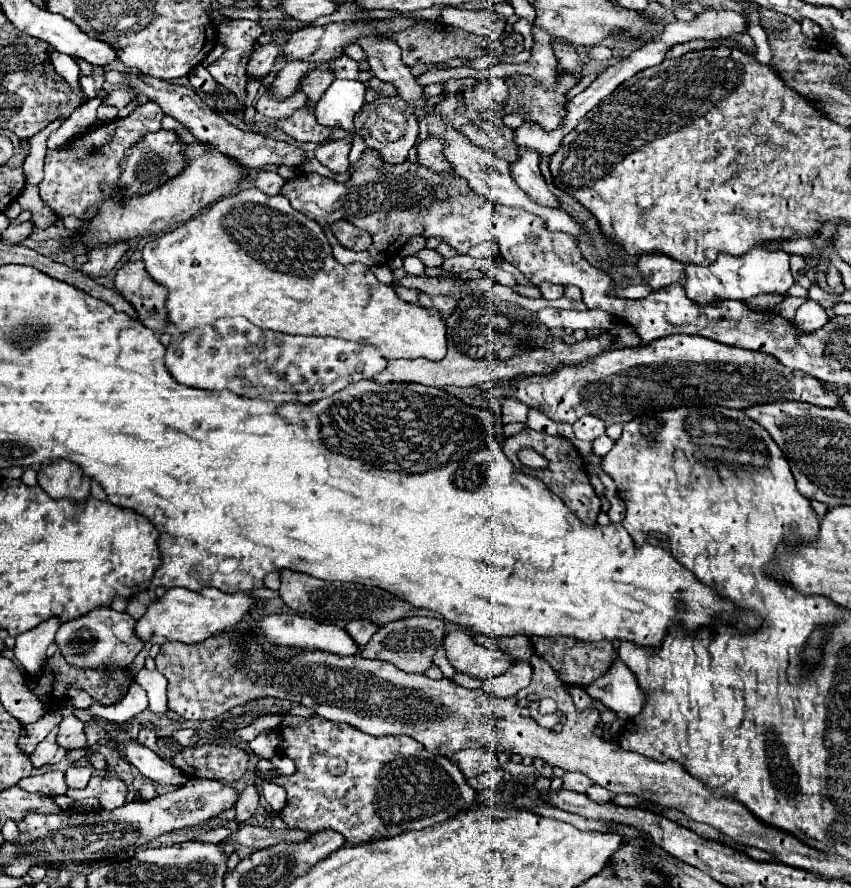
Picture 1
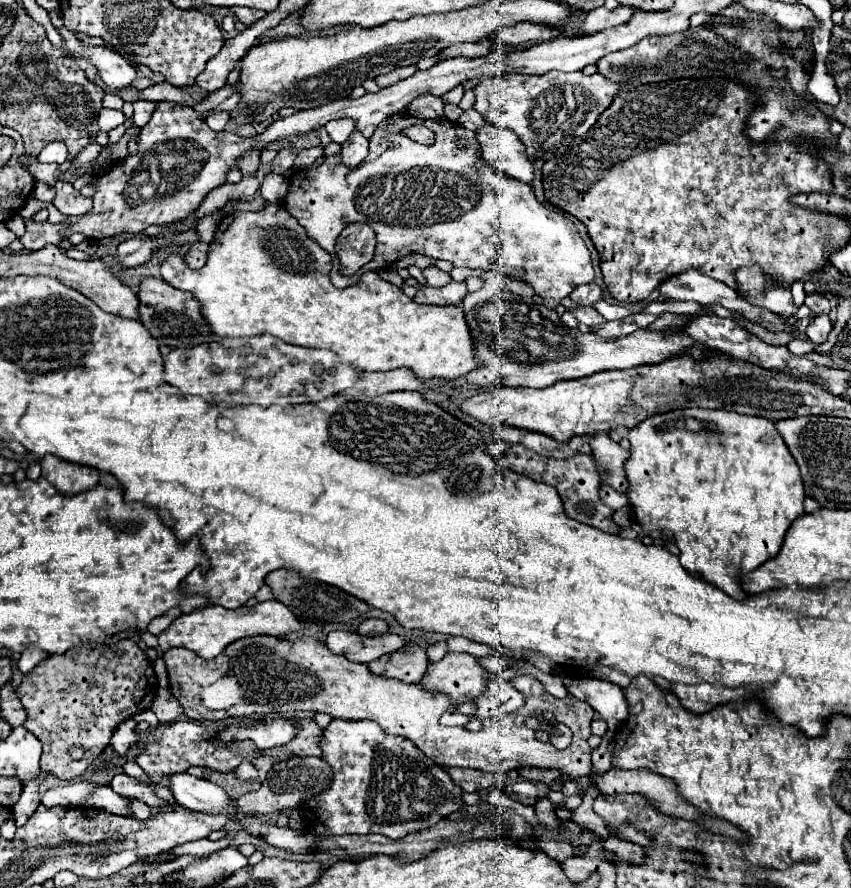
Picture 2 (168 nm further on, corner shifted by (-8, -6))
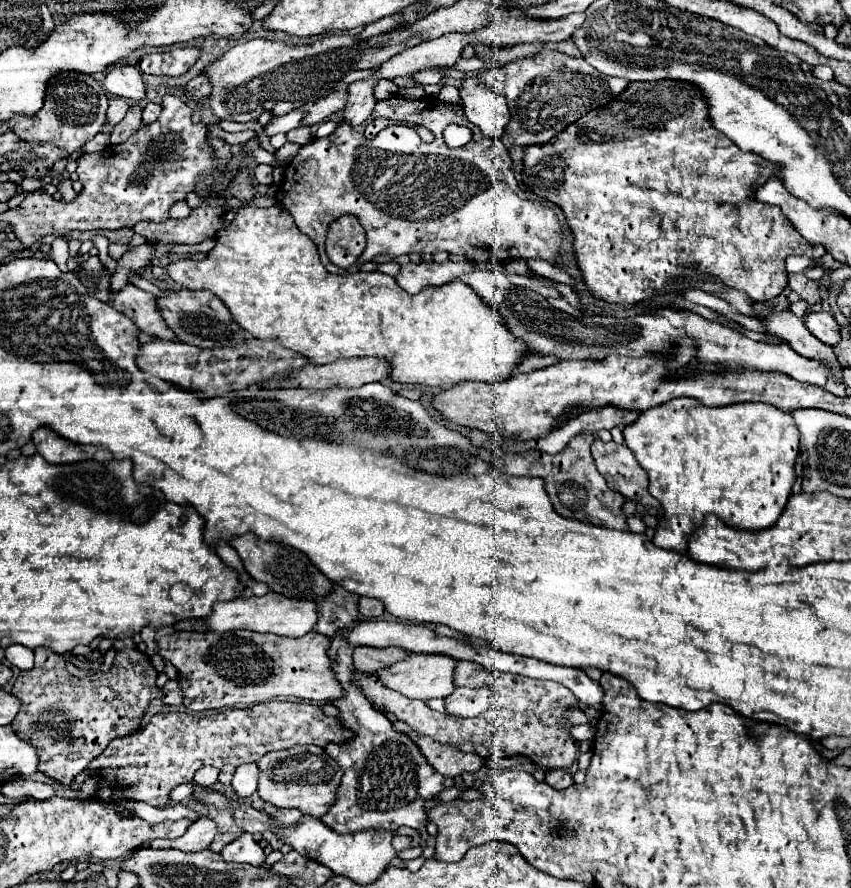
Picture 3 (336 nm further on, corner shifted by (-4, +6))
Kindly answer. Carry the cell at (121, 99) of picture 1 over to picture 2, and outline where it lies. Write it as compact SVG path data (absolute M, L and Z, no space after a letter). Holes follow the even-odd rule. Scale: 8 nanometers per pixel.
M136 101L134 103L134 123L138 127L144 127L150 121L154 111L156 111L156 103L152 103L152 101Z

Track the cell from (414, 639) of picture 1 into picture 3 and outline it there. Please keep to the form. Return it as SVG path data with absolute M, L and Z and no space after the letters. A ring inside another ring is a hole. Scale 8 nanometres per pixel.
M356 647L354 649L354 667L362 673L376 673L384 667L392 667L392 663L404 661L408 651L398 647L386 647L386 649L374 649L374 647Z

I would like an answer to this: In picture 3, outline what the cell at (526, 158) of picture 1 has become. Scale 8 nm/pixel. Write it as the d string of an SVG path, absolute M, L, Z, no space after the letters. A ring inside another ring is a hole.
M472 77L464 79L460 95L468 121L478 125L488 139L498 141L504 135L504 129L510 119L504 95L480 85L480 81Z

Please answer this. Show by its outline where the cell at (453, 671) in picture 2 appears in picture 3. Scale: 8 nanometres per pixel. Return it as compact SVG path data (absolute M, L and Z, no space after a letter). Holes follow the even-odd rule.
M410 653L404 661L394 663L388 669L378 671L378 677L386 687L390 687L390 689L394 689L394 691L398 691L398 693L402 693L410 699L420 699L420 701L428 701L432 697L446 699L456 689L456 685L454 685L456 663L458 663L456 659L446 657L446 655L416 655L416 653Z

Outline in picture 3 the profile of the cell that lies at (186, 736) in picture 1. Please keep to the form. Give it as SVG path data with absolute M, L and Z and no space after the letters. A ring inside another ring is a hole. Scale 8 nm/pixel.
M334 585L334 591L322 599L318 599L318 623L314 627L314 631L322 633L322 635L328 635L332 639L332 647L328 651L328 655L332 655L332 669L338 677L340 683L344 683L344 699L338 699L338 701L332 701L338 709L340 709L340 715L338 719L344 723L344 727L348 727L354 737L348 741L348 743L330 743L326 747L326 753L342 767L344 775L342 775L342 781L340 781L340 787L336 791L336 801L334 801L334 807L328 809L328 813L324 813L320 819L332 827L336 833L352 833L352 831L364 831L364 829L370 829L370 827L380 827L380 829L388 829L388 831L396 831L398 827L406 825L406 827L412 827L412 829L418 829L418 831L424 831L426 829L426 811L424 811L424 803L430 801L430 799L436 799L436 795L446 789L446 787L452 787L454 781L436 773L436 769L428 763L428 759L424 757L424 753L420 751L420 747L404 733L396 731L392 721L378 709L374 709L370 705L368 699L364 699L364 695L352 687L352 651L354 651L354 645L346 643L344 637L340 635L346 627L350 627L352 623L358 621L358 595L356 593L350 593L346 589L342 589L340 585Z

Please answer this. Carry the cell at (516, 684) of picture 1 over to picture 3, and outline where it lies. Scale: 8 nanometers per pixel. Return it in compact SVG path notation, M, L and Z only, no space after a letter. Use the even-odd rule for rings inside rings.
M456 687L446 699L446 711L456 717L478 717L496 701L496 693L490 687Z

